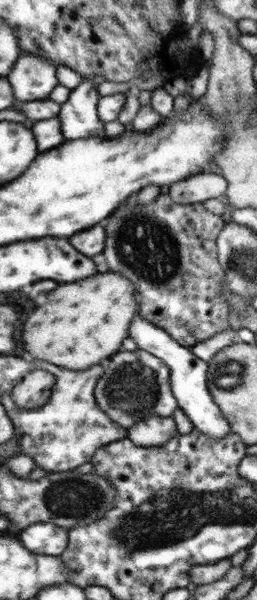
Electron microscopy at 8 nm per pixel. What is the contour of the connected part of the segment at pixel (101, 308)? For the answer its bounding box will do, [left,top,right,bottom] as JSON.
[21,272,135,370]

